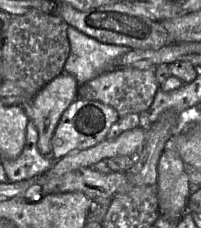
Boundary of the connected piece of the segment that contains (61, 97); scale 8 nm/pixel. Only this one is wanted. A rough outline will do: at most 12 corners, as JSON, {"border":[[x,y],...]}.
{"border":[[63,72],[26,106],[38,149],[52,156],[52,139],[78,97],[76,78]]}

